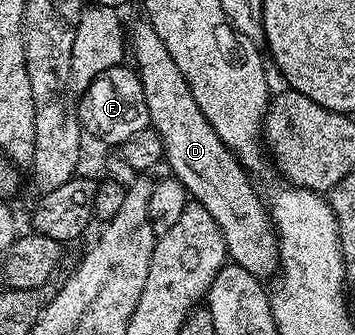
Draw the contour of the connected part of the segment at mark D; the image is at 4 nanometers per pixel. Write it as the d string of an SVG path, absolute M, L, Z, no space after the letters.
M144 17L137 18L130 26L128 23L127 34L131 39L131 58L133 54L132 61L147 96L149 126L163 139L163 158L166 163L169 161L172 175L185 185L190 199L211 212L225 237L228 257L258 278L272 279L281 264L281 247L266 203L249 183L250 175L219 140L199 104L195 104L183 72L171 60L171 52L167 52L151 23Z

